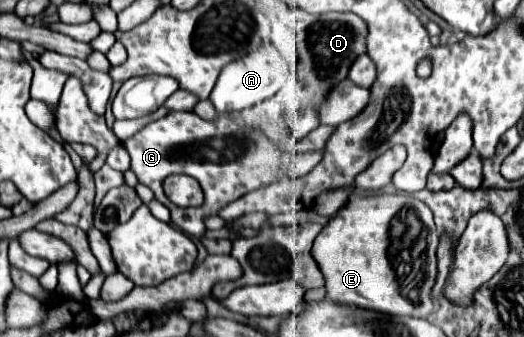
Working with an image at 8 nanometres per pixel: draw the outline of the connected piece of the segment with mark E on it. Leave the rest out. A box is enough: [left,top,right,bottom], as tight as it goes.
[313,195,439,319]

